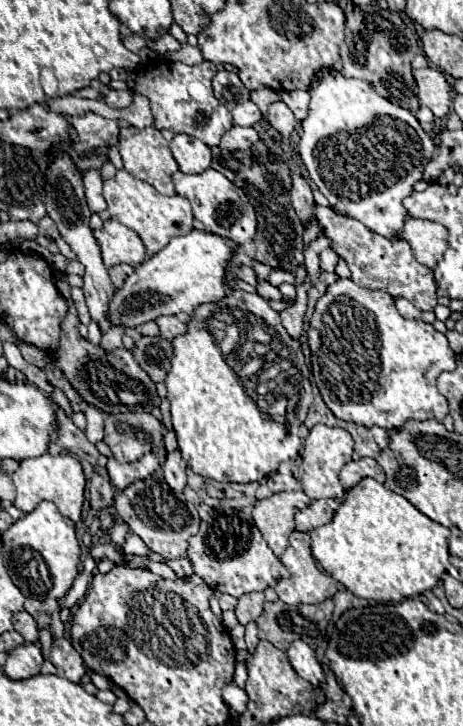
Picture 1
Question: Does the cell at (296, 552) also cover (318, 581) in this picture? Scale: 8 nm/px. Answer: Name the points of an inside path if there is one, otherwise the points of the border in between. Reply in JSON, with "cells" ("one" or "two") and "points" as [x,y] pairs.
{"cells":"one","points":[[306,564]]}

